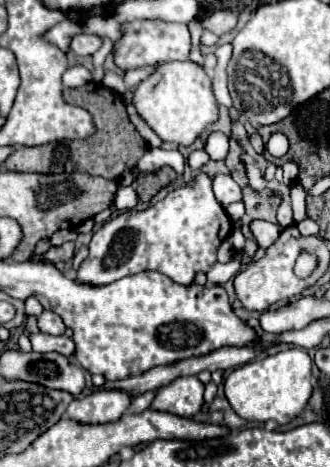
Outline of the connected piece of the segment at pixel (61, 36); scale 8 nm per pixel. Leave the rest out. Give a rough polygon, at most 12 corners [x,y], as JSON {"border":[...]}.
{"border":[[63,20],[45,32],[45,40],[69,52],[69,40],[83,30]]}

